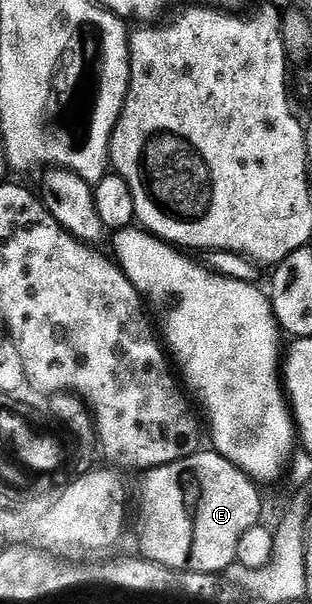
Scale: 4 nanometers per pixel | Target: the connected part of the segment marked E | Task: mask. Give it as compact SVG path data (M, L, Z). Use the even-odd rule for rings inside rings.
M199 450L183 460L149 469L145 476L140 502L140 509L147 515L143 524L142 544L150 557L165 564L189 564L203 574L222 572L230 563L233 565L237 561L240 538L244 538L247 530L259 527L258 519L264 499L263 493L258 493L259 485L251 477L213 450Z

